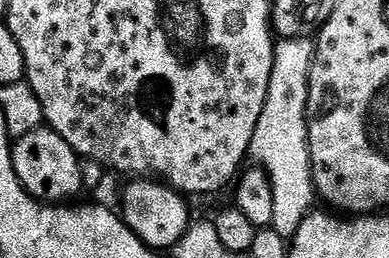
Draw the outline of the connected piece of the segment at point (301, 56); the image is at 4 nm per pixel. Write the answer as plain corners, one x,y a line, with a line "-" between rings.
304,36
276,41
271,82
267,86
267,102
263,106
263,114
259,114
259,126
255,126
255,138
251,138
249,147
251,160
257,163
254,165
260,171
269,176
271,190
275,194
275,214
271,227
288,241
292,241
299,226
303,226
303,222
315,208
307,114
314,47
314,41

